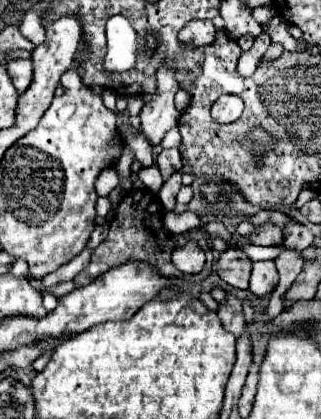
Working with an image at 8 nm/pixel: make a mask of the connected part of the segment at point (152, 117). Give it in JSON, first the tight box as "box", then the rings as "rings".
{"box":[141,59,179,147],"rings":[[[167,59],[165,67],[157,71],[157,93],[149,103],[145,103],[141,111],[141,133],[151,143],[151,147],[159,145],[165,133],[177,127],[179,111],[173,105],[173,97],[179,91],[175,81],[175,69],[171,67],[171,59]]]}

